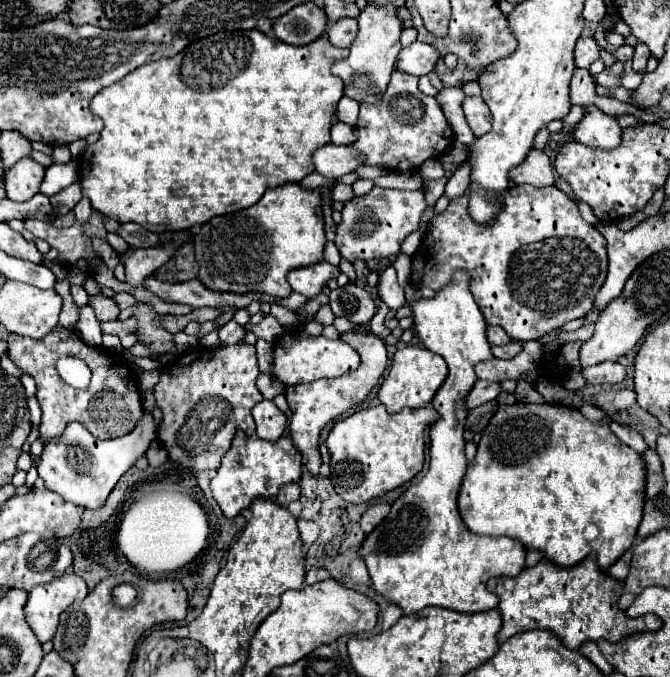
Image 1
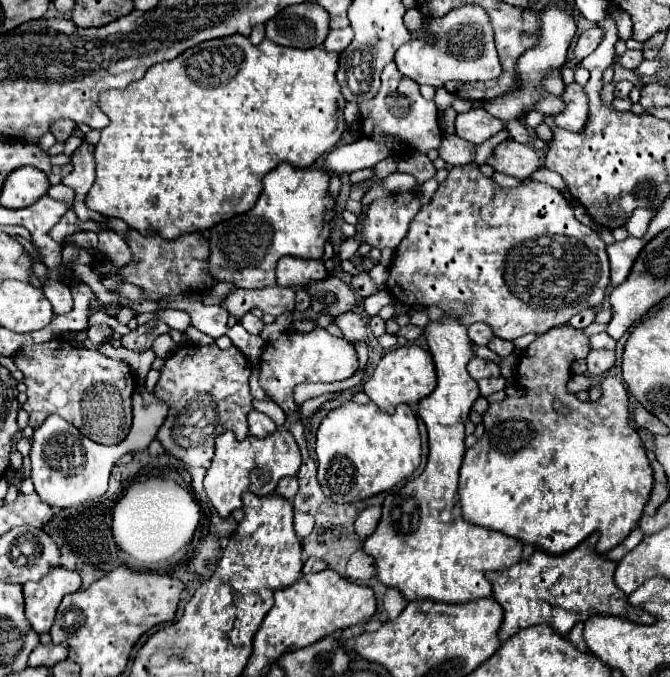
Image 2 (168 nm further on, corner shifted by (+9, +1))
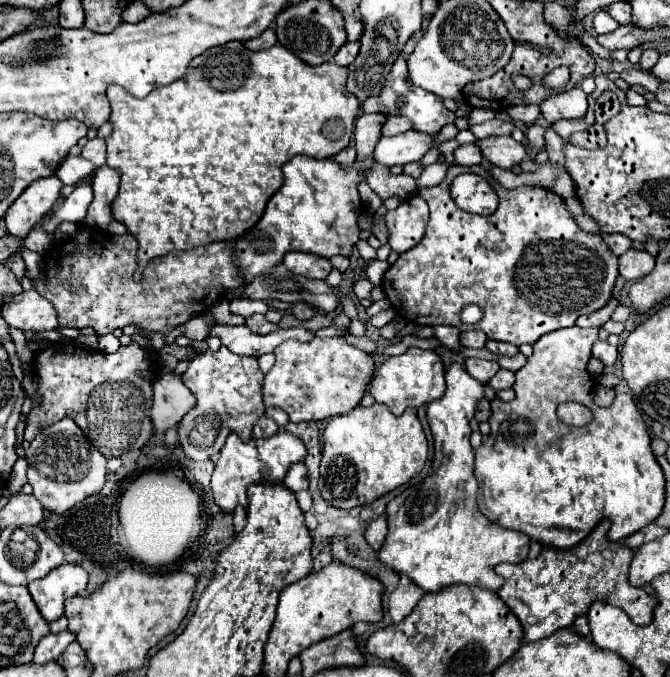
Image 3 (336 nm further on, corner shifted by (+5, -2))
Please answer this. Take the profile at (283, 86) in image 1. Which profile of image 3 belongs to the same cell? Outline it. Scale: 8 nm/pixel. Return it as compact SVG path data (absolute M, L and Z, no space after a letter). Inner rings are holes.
M240 41L226 43L222 47L212 47L208 53L196 57L188 69L188 73L174 81L172 85L158 87L144 99L138 99L130 93L126 93L124 87L120 85L110 85L108 87L108 99L112 105L112 115L110 121L114 123L112 135L106 139L108 143L108 165L114 169L120 169L122 179L120 179L120 193L112 203L112 217L120 223L126 225L126 229L136 237L140 243L138 251L138 263L148 265L154 257L166 255L170 251L180 251L180 249L192 249L198 245L208 245L214 241L230 241L242 237L248 229L252 229L260 217L264 215L268 199L282 187L282 165L288 163L296 155L310 155L316 159L328 159L340 153L344 147L350 145L352 133L354 133L354 121L358 117L358 99L348 89L346 89L346 77L348 69L338 67L336 63L324 63L318 67L304 65L304 61L296 59L294 53L288 53L282 45L274 45L272 49L264 51L250 51L244 47Z

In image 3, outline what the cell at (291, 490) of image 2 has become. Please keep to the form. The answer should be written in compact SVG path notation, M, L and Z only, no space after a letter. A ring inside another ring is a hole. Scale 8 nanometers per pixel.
M302 461L294 463L288 469L288 473L284 477L284 485L294 493L298 493L302 489L308 489L308 471L306 471L306 465Z

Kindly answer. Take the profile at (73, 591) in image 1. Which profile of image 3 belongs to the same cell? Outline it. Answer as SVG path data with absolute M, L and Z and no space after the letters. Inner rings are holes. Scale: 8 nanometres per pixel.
M62 563L60 567L52 569L44 579L32 581L28 589L42 617L50 623L64 615L64 601L84 591L86 583L88 573L80 565Z

